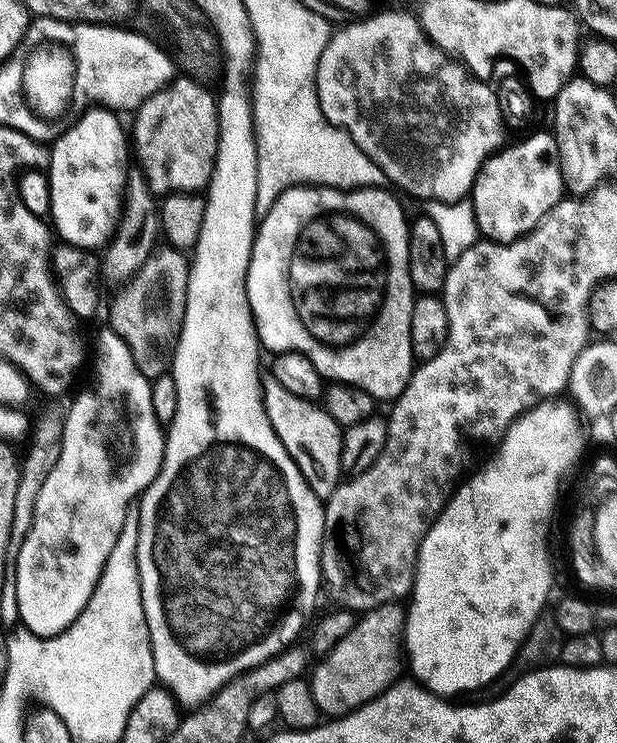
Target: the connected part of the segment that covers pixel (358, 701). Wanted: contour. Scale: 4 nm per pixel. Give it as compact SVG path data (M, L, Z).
M399 603L367 609L353 629L329 649L321 659L324 661L311 669L310 685L320 714L328 718L350 714L396 683L401 675L400 664L402 668L405 615L405 609Z

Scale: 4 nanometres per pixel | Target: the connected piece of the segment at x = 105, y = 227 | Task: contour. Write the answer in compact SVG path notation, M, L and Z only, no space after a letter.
M89 107L79 113L51 145L46 169L50 224L63 243L85 250L99 249L114 230L124 188L124 166L128 156L130 160L130 142L119 119L115 111Z

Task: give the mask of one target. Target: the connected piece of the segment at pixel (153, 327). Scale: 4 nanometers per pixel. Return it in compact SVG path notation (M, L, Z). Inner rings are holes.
M157 247L112 300L107 323L118 334L118 338L126 342L138 370L142 370L142 374L151 381L169 371L172 353L176 351L176 343L180 340L189 267L189 257L181 249Z

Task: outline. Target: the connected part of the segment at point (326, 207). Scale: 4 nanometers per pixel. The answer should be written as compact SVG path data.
M297 186L287 188L270 206L268 212L263 213L259 221L256 237L252 243L250 266L244 282L244 290L248 295L248 309L252 312L252 322L256 327L256 338L260 341L261 349L272 351L272 354L281 352L297 352L310 362L314 362L314 370L324 377L325 381L338 384L349 384L366 390L377 402L395 401L396 397L406 390L414 371L414 357L410 346L410 314L414 289L410 278L408 265L408 229L409 217L404 217L404 208L391 196L384 192L383 187L357 188L345 190L343 188L322 188L319 186Z

